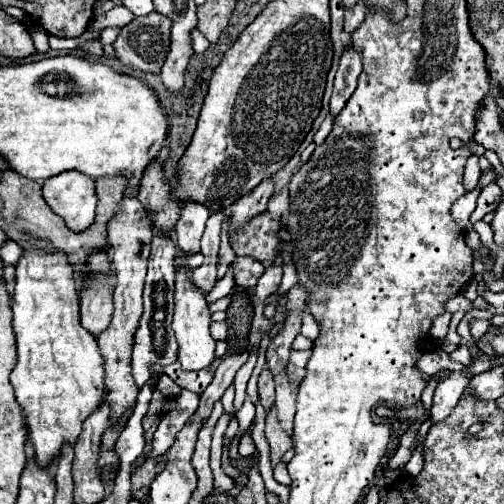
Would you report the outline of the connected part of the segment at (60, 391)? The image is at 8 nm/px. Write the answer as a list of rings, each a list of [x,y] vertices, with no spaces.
[[[27,248],[23,250],[17,266],[15,266],[15,296],[13,296],[13,332],[15,332],[15,338],[17,338],[17,364],[11,372],[11,384],[15,388],[15,396],[17,396],[17,402],[21,404],[23,412],[25,412],[25,424],[27,424],[27,430],[29,430],[29,438],[33,440],[33,448],[35,448],[35,458],[37,458],[37,464],[45,466],[49,464],[63,448],[63,444],[75,444],[77,442],[77,436],[81,432],[81,424],[83,420],[101,404],[101,398],[103,398],[103,378],[105,378],[105,360],[101,358],[101,350],[99,350],[99,344],[97,344],[97,338],[85,330],[81,326],[81,306],[79,306],[79,296],[77,296],[77,288],[75,288],[75,280],[73,280],[73,266],[69,264],[69,258],[65,256],[65,252],[49,252],[45,248]]]

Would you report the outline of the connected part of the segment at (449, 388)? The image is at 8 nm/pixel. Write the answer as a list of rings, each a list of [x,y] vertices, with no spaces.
[[[469,370],[453,372],[449,378],[445,378],[437,384],[435,396],[433,396],[433,408],[429,412],[433,424],[443,422],[451,414],[451,410],[457,406],[461,394],[465,390],[465,384],[469,382],[469,376],[471,376]]]

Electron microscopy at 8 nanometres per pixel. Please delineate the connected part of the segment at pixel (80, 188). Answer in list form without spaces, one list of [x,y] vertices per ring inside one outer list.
[[[77,170],[51,176],[43,184],[43,198],[69,228],[85,230],[93,224],[97,196],[91,176]]]

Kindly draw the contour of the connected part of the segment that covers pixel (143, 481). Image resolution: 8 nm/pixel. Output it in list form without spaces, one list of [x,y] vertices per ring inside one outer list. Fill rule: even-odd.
[[[147,460],[147,462],[137,470],[137,474],[131,476],[131,490],[137,490],[137,488],[141,488],[141,486],[151,486],[153,478],[155,478],[157,472],[159,472],[159,468],[155,468],[155,464],[157,464],[157,460]]]

